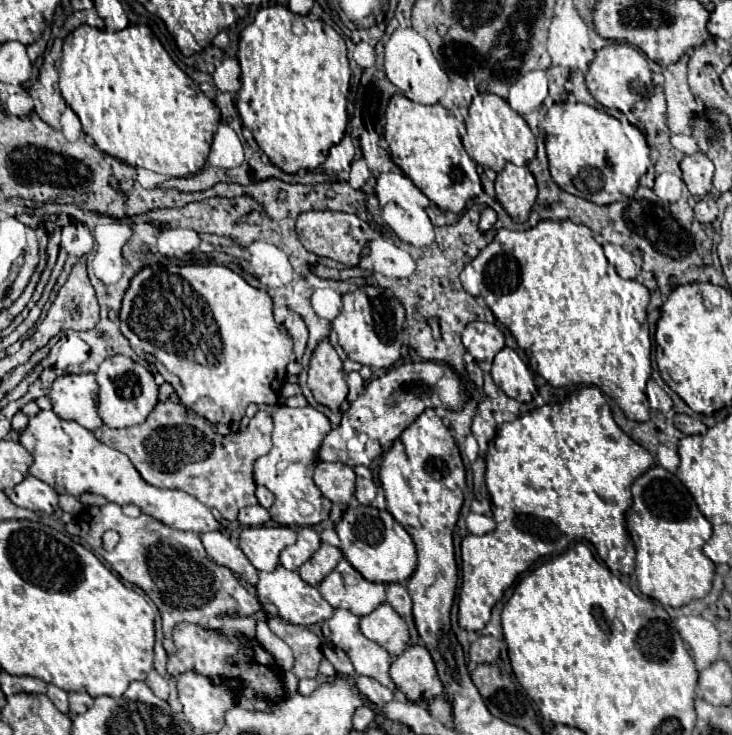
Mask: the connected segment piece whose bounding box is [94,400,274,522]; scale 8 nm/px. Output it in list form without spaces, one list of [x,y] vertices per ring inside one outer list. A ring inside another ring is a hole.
[[[168,400],[158,402],[144,424],[122,430],[100,426],[94,436],[106,446],[126,454],[148,484],[156,488],[176,488],[188,492],[204,506],[220,510],[226,520],[234,522],[244,506],[258,504],[252,468],[254,462],[272,448],[270,434],[273,428],[272,416],[266,410],[260,410],[249,421],[246,432],[238,432],[234,436],[220,436],[216,434],[212,422],[196,416],[182,404],[174,404]],[[162,430],[172,430],[172,434],[162,436]]]

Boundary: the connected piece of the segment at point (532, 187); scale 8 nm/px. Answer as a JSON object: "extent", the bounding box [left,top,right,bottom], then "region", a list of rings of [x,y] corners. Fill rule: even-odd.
{"extent":[496,164,536,222],"region":[[[508,164],[496,178],[496,198],[516,222],[528,220],[536,194],[536,180],[526,166]]]}

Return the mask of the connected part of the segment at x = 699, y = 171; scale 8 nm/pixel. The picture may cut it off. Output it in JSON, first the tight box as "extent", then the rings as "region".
{"extent":[680,152,714,198],"region":[[[702,152],[686,156],[680,162],[680,168],[682,168],[682,178],[692,196],[704,198],[710,194],[714,164],[712,164],[712,160],[708,160],[708,156],[704,156]]]}

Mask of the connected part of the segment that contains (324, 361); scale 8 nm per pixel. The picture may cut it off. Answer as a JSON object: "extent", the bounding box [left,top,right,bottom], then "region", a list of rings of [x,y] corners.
{"extent":[310,340,348,412],"region":[[[324,340],[310,360],[310,390],[318,404],[338,412],[348,396],[348,384],[334,346]]]}

